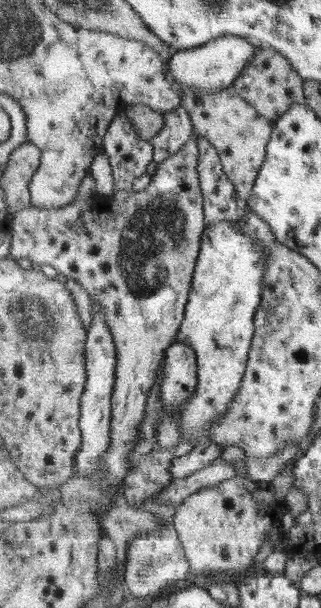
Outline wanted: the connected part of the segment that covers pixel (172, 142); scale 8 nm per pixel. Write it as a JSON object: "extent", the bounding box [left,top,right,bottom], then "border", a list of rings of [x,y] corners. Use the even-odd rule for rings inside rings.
{"extent":[150,105,196,162],"border":[[[180,105],[176,110],[163,112],[166,126],[150,140],[155,146],[155,162],[172,158],[192,137],[196,135],[194,122],[186,108]]]}

